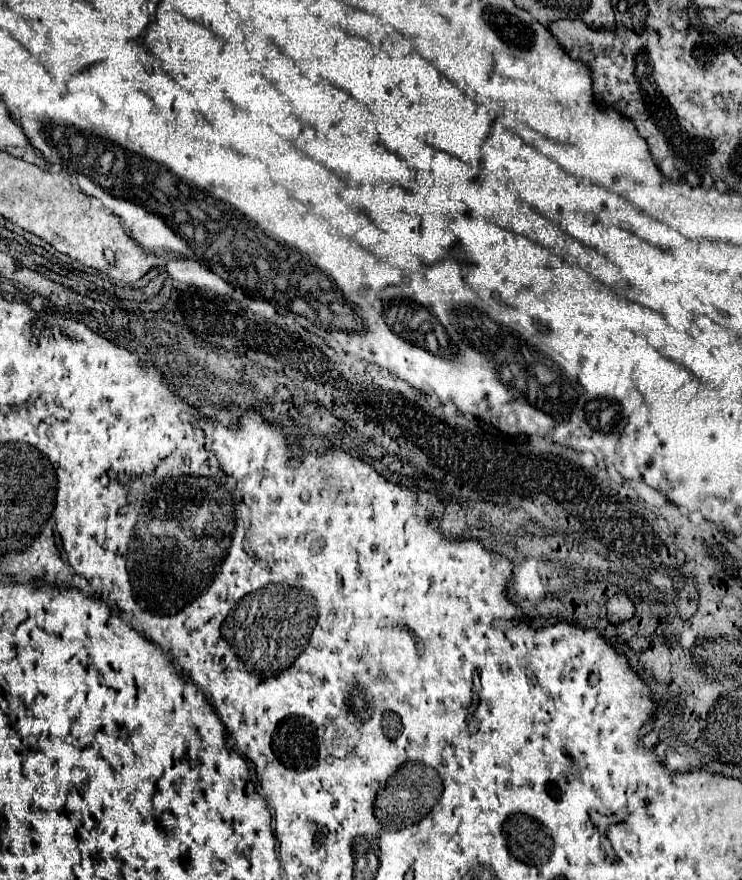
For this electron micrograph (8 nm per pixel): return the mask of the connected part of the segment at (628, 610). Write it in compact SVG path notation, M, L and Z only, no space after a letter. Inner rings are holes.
M615 595L609 603L607 603L607 617L615 623L625 621L633 615L633 603L627 599L627 595Z

